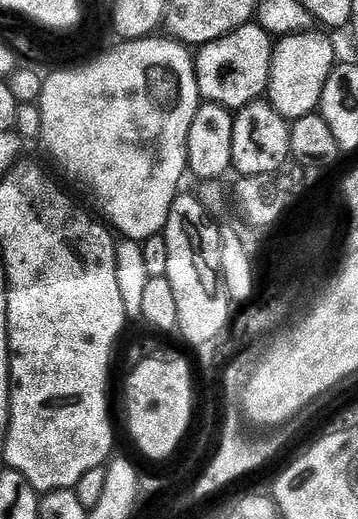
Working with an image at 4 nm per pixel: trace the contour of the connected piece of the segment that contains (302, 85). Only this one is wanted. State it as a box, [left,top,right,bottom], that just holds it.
[266,31,338,122]

